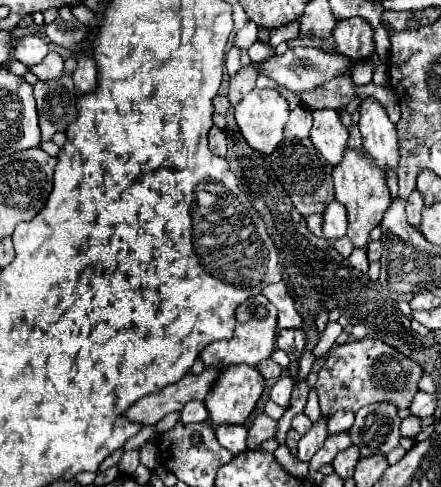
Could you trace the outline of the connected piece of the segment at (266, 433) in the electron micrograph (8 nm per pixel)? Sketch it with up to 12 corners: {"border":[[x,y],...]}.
{"border":[[259,413],[249,429],[247,447],[259,449],[275,435],[277,421]]}

